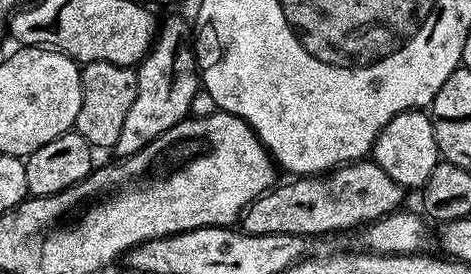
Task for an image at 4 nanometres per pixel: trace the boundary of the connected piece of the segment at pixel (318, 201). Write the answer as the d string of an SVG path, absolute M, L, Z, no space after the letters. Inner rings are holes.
M362 160L360 162L351 162L344 166L338 166L337 169L329 171L327 174L315 174L312 176L297 176L292 180L285 180L280 184L274 185L272 188L265 191L265 193L258 196L254 202L245 209L244 214L239 219L239 226L246 234L254 234L255 236L267 236L268 234L304 234L306 236L318 236L317 234L333 234L336 230L353 230L358 228L364 228L369 225L370 222L379 220L383 216L394 213L402 205L401 202L407 194L406 187L400 186L395 180L391 180L391 176L387 176L387 172L383 172L383 168L379 168L377 163L372 160Z

